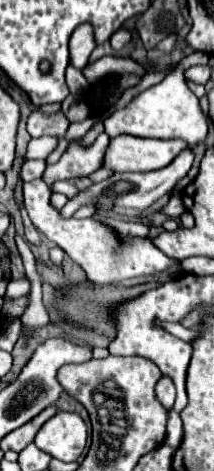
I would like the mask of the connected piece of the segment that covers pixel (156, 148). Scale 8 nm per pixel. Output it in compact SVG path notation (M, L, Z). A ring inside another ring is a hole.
M131 134L111 138L103 168L111 172L149 172L165 168L187 144L183 140L155 140Z

